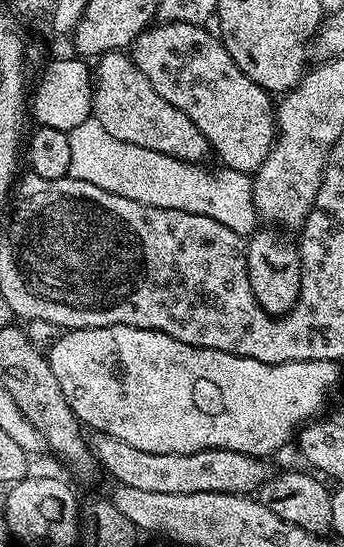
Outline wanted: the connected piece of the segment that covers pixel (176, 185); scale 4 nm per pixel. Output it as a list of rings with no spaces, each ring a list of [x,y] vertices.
[[[94,116],[81,122],[80,126],[75,126],[67,136],[72,151],[68,175],[75,180],[91,182],[110,193],[121,193],[143,205],[184,210],[189,214],[213,218],[244,238],[258,229],[252,179],[244,172],[223,166],[215,175],[203,169],[203,166],[174,159],[159,151],[133,146],[132,143],[114,137]]]

